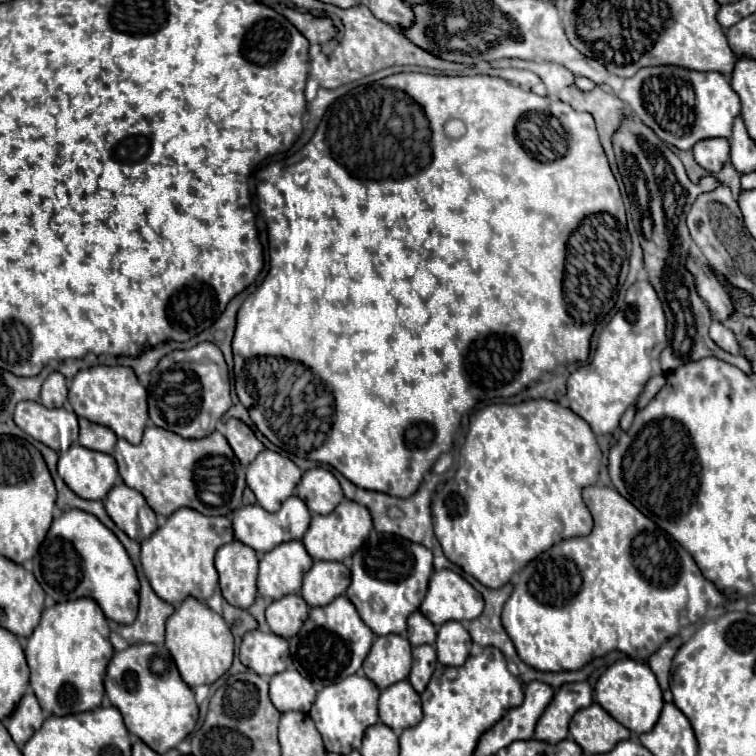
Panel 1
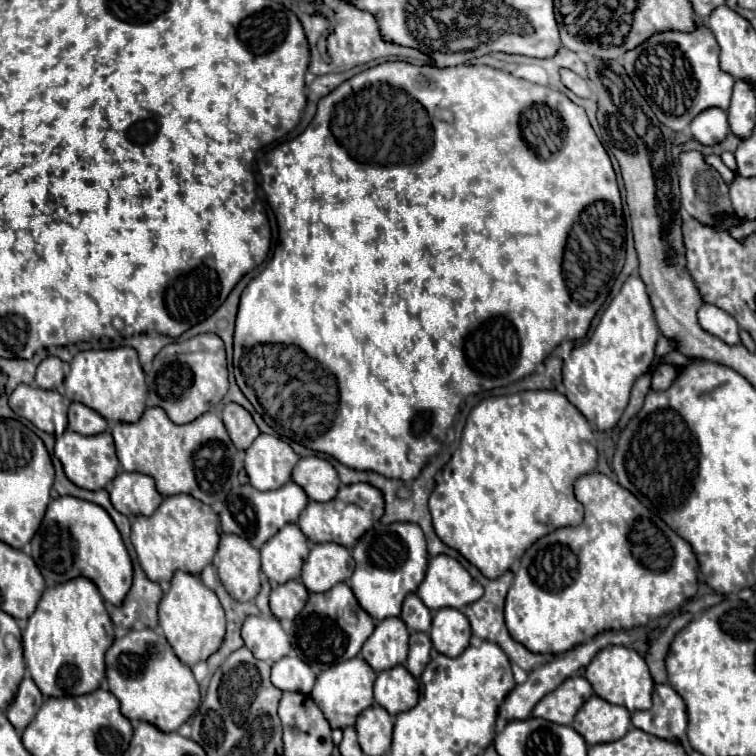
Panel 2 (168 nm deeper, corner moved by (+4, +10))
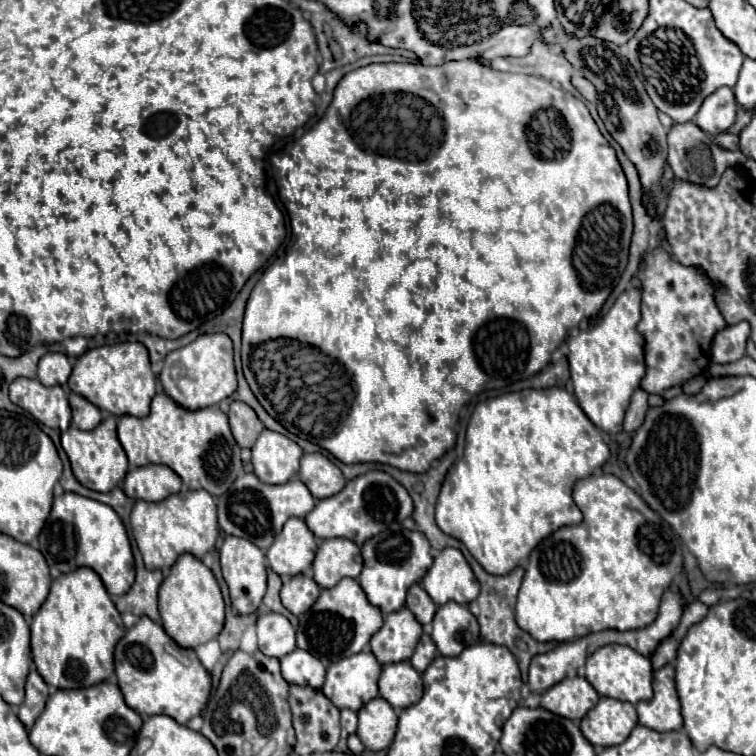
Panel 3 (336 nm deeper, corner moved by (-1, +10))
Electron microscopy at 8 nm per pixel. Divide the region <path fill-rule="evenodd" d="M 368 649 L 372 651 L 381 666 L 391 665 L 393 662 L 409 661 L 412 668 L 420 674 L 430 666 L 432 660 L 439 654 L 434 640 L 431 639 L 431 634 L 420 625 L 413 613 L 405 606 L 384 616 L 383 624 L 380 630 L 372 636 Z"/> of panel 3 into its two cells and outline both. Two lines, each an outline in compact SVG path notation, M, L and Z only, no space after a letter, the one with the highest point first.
M405 606L387 613L379 631L374 633L368 649L380 665L409 661L425 628Z
M424 630L409 663L412 664L413 669L422 674L430 666L432 660L437 657L437 654L439 654L438 648L434 640L431 639L431 634Z

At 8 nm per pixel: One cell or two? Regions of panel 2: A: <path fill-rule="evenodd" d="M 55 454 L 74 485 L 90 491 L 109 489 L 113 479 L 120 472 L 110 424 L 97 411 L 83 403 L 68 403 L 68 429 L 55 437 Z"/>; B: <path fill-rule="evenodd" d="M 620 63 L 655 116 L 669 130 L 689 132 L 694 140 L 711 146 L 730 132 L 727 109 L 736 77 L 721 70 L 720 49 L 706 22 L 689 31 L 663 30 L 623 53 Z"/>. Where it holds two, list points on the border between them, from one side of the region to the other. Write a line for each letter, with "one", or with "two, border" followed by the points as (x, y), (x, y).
A: two, border (67, 429), (85, 435), (109, 429)
B: two, border (726, 109), (717, 105), (705, 108), (689, 124), (687, 128), (689, 131)

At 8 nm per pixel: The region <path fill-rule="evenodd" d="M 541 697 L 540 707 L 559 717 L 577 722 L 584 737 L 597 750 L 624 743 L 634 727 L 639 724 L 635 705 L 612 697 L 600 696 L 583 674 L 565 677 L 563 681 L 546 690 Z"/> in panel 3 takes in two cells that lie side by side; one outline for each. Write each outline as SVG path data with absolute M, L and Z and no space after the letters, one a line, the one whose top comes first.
M583 674L565 677L546 690L541 697L540 707L577 723L600 700L600 694Z
M600 696L600 700L592 709L589 709L588 713L584 714L584 717L578 724L584 737L598 750L624 743L634 727L639 723L635 705L612 699L612 697Z

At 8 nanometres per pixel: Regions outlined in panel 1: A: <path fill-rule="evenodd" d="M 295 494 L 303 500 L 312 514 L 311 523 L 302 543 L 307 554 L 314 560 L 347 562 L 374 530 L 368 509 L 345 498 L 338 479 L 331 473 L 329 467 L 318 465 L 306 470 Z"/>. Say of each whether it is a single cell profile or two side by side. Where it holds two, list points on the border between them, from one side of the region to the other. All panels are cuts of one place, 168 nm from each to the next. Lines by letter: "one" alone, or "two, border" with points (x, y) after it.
A: two, border (345, 498), (326, 514), (312, 514)

